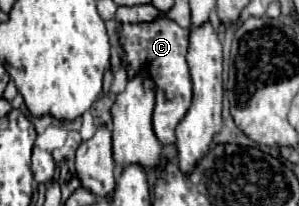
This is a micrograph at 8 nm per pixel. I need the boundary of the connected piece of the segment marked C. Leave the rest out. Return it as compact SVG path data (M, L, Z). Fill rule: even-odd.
M157 19L153 23L139 23L139 25L121 25L121 45L125 49L127 73L139 73L139 69L147 65L155 81L157 101L153 111L153 129L163 145L175 143L177 123L185 117L187 109L191 107L193 83L185 61L187 43L189 43L189 29L179 27L171 19Z

